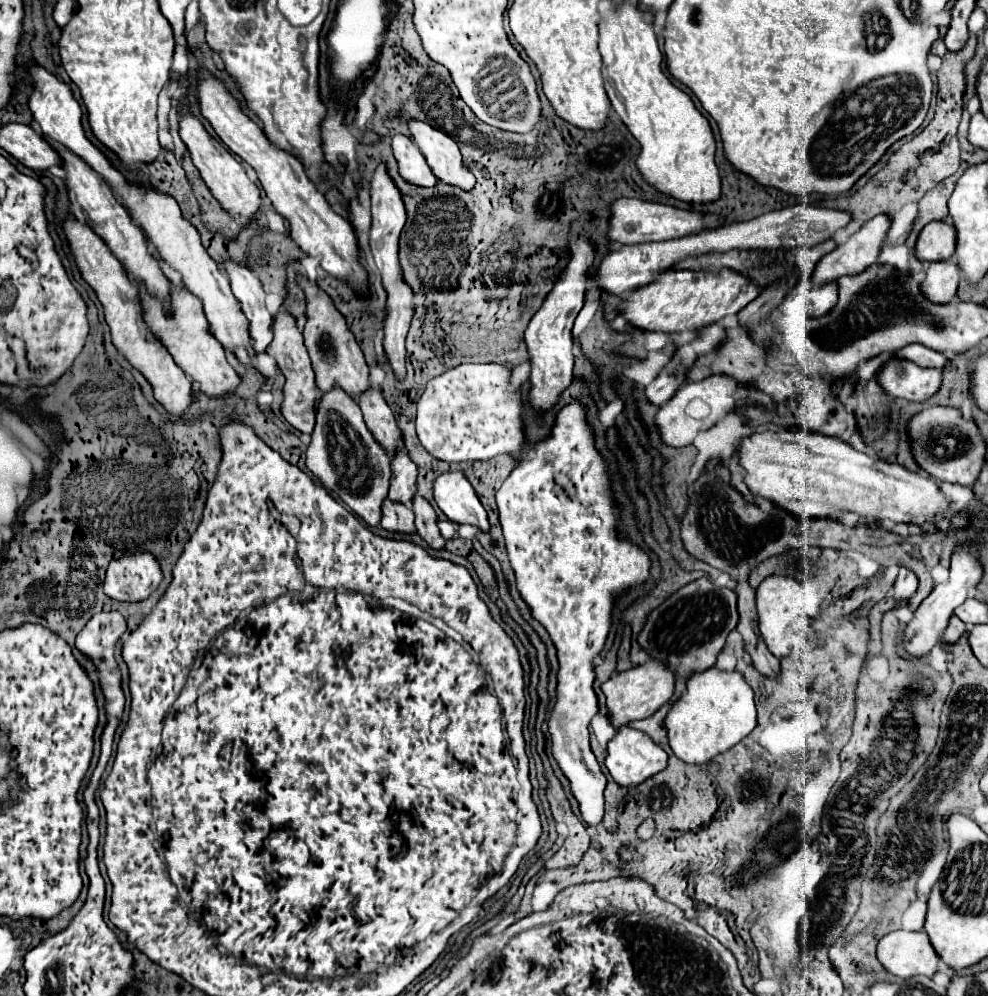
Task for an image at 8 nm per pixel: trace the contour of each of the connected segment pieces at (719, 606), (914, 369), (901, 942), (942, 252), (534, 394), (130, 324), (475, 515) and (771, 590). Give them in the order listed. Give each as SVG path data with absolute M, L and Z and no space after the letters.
M701 577L665 599L657 609L647 615L647 621L637 637L639 645L649 653L651 659L659 659L671 671L675 671L675 693L667 705L643 721L631 723L633 729L647 733L655 743L661 743L667 737L663 725L671 705L685 693L685 677L697 671L705 671L715 665L717 655L721 653L727 635L737 627L737 595L731 589L715 587L707 577Z
M887 359L881 363L879 371L879 385L891 397L903 397L907 401L923 403L931 399L941 383L943 371L941 369L923 369L919 365L911 365L911 361Z
M925 931L887 933L877 945L877 959L889 973L903 979L915 975L933 977L939 965L939 955L931 949L931 941Z
M931 221L921 231L915 251L917 259L923 263L945 261L955 253L957 247L957 233L953 223L947 221Z
M579 237L575 241L571 241L571 259L565 267L565 271L561 273L561 277L557 279L557 283L553 285L553 291L547 295L547 299L543 301L543 307L535 313L535 317L531 319L527 331L525 331L525 343L529 349L529 357L531 357L531 389L529 389L529 403L533 411L549 411L555 407L555 403L559 401L561 393L569 387L569 383L573 381L573 321L577 317L577 313L583 307L583 295L589 283L587 277L587 267L593 263L595 251L591 241Z
M75 215L65 217L63 231L65 231L65 239L69 243L69 249L71 249L71 255L75 259L75 265L79 269L81 279L95 291L97 299L103 305L103 313L105 313L105 321L111 329L113 345L117 347L117 351L121 355L127 357L127 361L133 367L137 367L147 377L147 381L151 383L151 387L155 391L155 399L169 413L181 415L193 401L191 399L191 387L193 385L185 377L183 369L179 369L179 365L175 365L169 351L153 337L147 323L143 321L143 317L139 313L141 305L139 305L139 299L137 299L137 287L129 281L121 261L109 251L105 241L99 239L99 235L95 235L91 231L91 227L81 223Z
M447 471L439 475L433 483L433 497L449 521L469 523L481 531L489 529L487 513L461 471Z
M767 577L757 587L757 615L759 615L759 631L767 649L777 657L787 657L793 649L795 635L807 631L811 621L821 611L819 587L807 579L807 583L799 583L791 577Z

